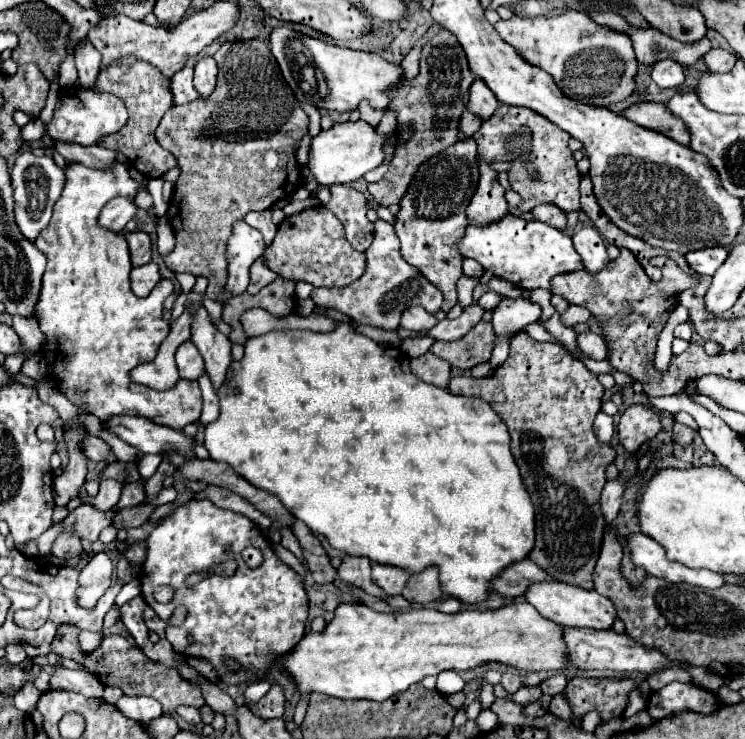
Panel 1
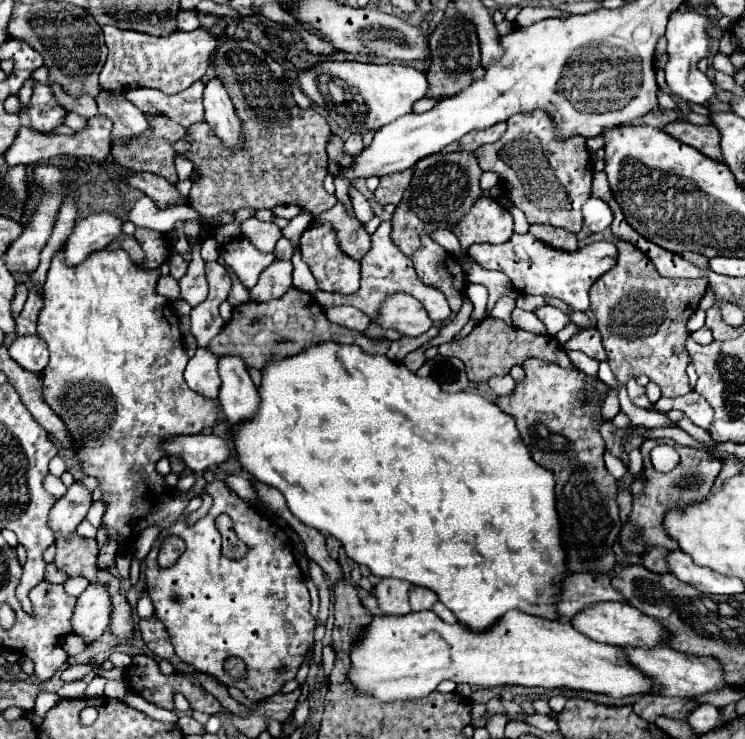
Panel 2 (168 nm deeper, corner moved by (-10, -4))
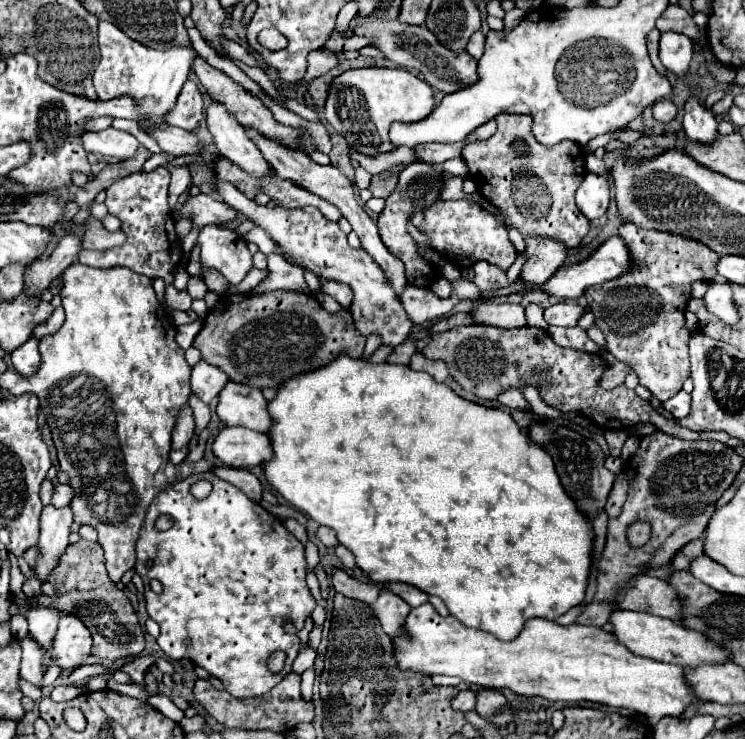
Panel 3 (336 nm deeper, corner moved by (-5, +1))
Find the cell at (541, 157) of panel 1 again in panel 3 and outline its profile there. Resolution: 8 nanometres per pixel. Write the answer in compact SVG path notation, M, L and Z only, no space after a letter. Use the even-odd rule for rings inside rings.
M501 113L495 117L497 131L485 141L473 141L463 147L463 161L469 169L469 177L477 183L477 191L499 211L505 227L515 227L523 237L553 239L565 247L577 247L589 233L589 219L581 215L575 205L575 191L585 173L585 153L579 143L561 141L559 145L545 147L531 133L531 115Z

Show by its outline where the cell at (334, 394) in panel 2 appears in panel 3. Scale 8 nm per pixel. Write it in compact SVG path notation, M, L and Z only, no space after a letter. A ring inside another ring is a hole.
M339 355L329 365L283 383L277 397L269 403L269 413L275 421L269 431L275 455L271 461L263 463L267 483L315 523L331 527L337 533L339 543L355 555L357 567L369 573L373 583L383 585L399 581L413 585L427 595L437 595L443 599L451 615L463 625L487 631L503 641L513 641L523 631L529 617L555 619L585 601L593 559L593 525L585 523L585 515L581 515L581 511L573 507L573 499L565 495L551 455L541 445L533 443L509 413L457 397L445 383L437 383L429 375L413 371L405 365L375 365L363 359L351 359L347 355Z

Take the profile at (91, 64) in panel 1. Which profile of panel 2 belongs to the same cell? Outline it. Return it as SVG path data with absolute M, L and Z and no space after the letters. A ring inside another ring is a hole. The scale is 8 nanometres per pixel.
M102 88L102 92L98 92L96 96L96 104L102 114L114 120L112 142L138 136L148 128L144 114L138 108L134 108L134 104L130 104L124 94L106 92L106 88Z

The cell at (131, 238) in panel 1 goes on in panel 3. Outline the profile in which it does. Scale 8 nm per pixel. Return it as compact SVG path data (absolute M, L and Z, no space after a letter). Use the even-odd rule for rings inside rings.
M89 217L83 223L81 245L85 249L109 249L109 247L119 247L123 243L125 243L123 231L107 231L107 229L103 229L101 221L95 217Z

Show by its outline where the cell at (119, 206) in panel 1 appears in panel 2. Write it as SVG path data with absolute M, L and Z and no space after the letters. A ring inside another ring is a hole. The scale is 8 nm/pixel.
M100 212L80 220L66 240L66 264L80 264L88 254L106 248L122 234L122 220L112 212Z

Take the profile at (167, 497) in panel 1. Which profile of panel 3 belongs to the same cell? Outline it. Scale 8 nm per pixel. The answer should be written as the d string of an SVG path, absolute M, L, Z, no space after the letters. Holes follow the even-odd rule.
M201 361L191 371L191 391L203 401L211 403L227 383L227 375L217 367L209 367L209 363Z

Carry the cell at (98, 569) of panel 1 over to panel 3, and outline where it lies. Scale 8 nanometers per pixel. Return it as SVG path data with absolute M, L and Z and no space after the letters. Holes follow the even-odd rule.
M61 615L57 633L53 637L51 659L55 665L65 669L77 669L91 655L91 635L81 619L73 615Z

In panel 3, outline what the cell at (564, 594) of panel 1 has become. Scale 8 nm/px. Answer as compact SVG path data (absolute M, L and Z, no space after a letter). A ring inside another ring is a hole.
M615 611L611 615L611 623L615 627L617 639L635 655L641 657L649 657L661 663L673 663L681 667L699 667L699 665L729 661L729 653L719 643L713 643L711 639L705 639L705 635L697 631L689 631L687 627L681 627L681 623L673 623L671 619L637 613L637 611Z

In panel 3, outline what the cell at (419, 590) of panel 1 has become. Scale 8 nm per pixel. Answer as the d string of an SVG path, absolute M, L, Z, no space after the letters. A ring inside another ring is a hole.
M387 583L385 587L391 593L399 595L411 607L419 607L419 605L423 605L429 599L429 595L421 595L421 591L417 591L417 587L411 587L411 585L405 585L405 583Z

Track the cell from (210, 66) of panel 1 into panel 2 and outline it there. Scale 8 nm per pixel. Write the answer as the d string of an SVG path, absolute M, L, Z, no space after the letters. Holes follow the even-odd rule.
M216 78L208 80L204 88L204 112L206 122L214 128L216 136L230 148L238 148L242 144L240 122L234 114L232 100L224 88L224 84Z

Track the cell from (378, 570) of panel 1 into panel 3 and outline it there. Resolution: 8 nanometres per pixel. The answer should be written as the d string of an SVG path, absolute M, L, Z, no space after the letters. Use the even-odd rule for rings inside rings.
M381 589L381 595L379 595L377 603L373 605L373 611L375 611L375 617L379 619L383 631L393 637L393 635L401 635L401 627L405 627L405 619L409 615L411 607L405 605L401 597L393 595L391 591Z

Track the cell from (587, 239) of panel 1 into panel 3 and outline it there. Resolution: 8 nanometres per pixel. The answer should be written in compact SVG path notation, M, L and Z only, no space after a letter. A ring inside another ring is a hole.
M585 173L575 197L577 197L577 207L581 209L581 213L593 221L607 211L609 197L611 197L609 181L603 175Z

